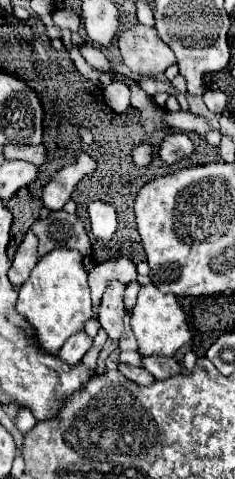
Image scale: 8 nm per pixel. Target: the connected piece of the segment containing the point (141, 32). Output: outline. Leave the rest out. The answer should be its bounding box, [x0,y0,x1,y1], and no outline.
[118,25,176,77]

